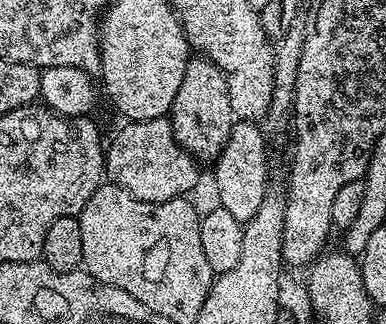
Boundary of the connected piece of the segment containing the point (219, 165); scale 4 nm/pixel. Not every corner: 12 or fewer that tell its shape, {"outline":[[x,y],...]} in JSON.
{"outline":[[235,121],[212,166],[217,205],[243,224],[271,181],[266,138]]}

